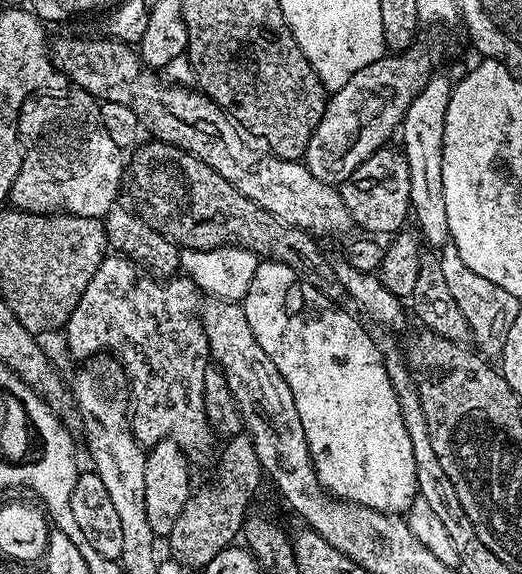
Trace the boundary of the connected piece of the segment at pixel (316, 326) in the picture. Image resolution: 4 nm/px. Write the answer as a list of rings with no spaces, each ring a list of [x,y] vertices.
[[[260,262],[257,273],[253,273],[253,283],[249,285],[249,293],[245,293],[241,306],[246,319],[249,320],[249,329],[253,329],[253,337],[257,337],[257,345],[261,345],[265,353],[269,353],[269,361],[277,365],[277,373],[285,377],[285,385],[289,385],[289,393],[293,393],[297,414],[301,417],[302,427],[305,428],[305,441],[309,445],[317,481],[321,481],[321,485],[336,499],[356,503],[374,511],[386,511],[389,515],[402,516],[406,513],[419,493],[417,465],[413,462],[413,445],[409,441],[409,433],[405,433],[405,421],[401,421],[401,405],[397,405],[397,393],[389,381],[389,373],[383,364],[383,352],[379,350],[379,344],[373,335],[371,339],[370,333],[349,312],[342,311],[332,299],[325,297],[317,289],[313,289],[313,285],[309,285],[301,275],[289,269],[289,265],[280,263]]]

